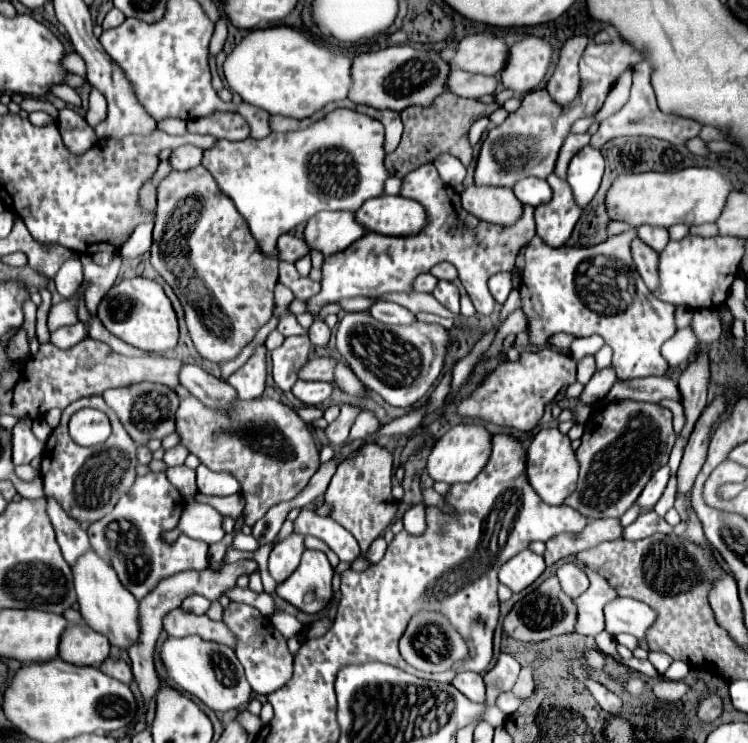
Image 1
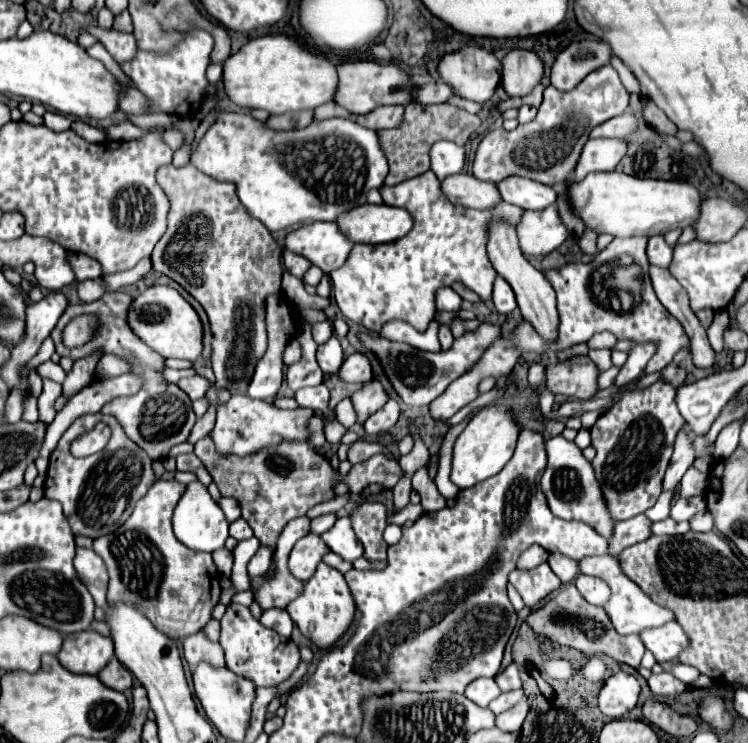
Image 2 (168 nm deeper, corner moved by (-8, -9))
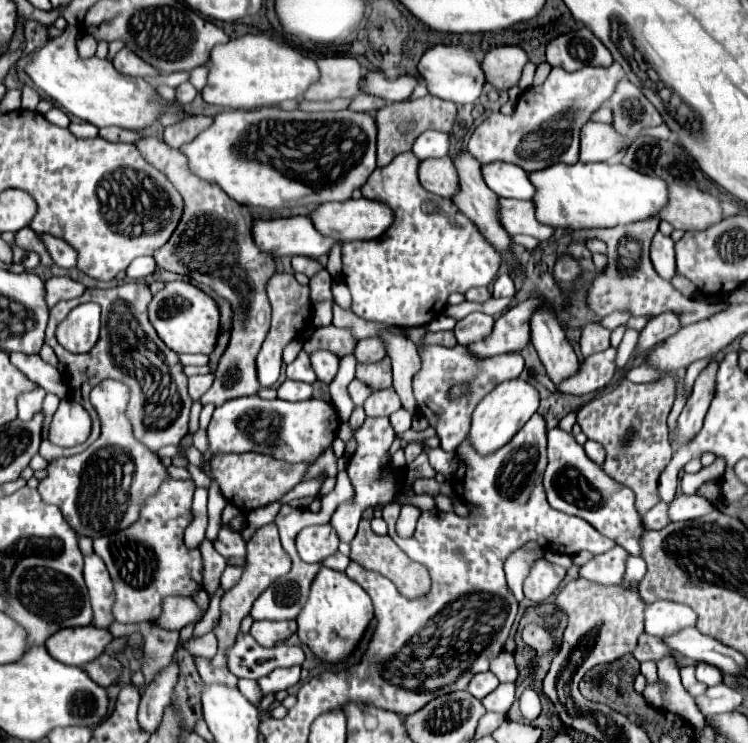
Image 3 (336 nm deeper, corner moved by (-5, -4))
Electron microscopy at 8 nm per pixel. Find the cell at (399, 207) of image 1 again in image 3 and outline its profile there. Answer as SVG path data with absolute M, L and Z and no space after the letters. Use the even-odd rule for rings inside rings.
M361 197L361 199L347 199L341 203L321 203L309 213L309 219L313 221L315 229L325 237L337 241L357 241L383 235L391 223L391 211L379 201L369 201Z

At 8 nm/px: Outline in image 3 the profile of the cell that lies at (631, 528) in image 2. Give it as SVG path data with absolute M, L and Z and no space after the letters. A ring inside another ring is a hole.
M657 503L651 511L647 511L645 515L643 515L643 519L645 519L645 527L647 529L661 529L661 527L665 527L671 519L669 519L669 515L667 515L667 509L669 509L669 503Z

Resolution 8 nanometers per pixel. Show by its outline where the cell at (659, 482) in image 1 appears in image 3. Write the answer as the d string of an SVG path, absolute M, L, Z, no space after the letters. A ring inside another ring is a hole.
M711 359L709 365L695 379L693 391L691 391L691 395L689 395L681 415L679 415L679 427L675 431L675 441L679 445L687 443L697 433L697 427L701 427L703 417L705 417L709 403L713 399L713 393L715 393L717 369L719 369L717 359Z

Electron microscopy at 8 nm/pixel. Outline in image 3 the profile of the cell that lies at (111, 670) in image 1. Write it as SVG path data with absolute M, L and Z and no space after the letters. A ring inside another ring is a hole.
M101 655L99 659L93 659L91 663L85 665L85 673L101 687L109 687L111 683L119 681L119 675L121 675L121 663L115 659L115 657L109 657L109 655Z

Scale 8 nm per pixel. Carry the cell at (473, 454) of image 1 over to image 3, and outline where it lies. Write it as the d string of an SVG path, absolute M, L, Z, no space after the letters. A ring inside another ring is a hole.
M509 379L499 383L493 391L489 391L477 405L475 413L473 413L473 423L471 423L471 431L469 431L469 439L473 443L473 447L481 453L481 455L489 455L493 451L497 451L499 447L503 447L505 443L509 443L509 439L531 419L531 415L537 411L539 407L539 391L535 389L535 385L531 381L525 379Z

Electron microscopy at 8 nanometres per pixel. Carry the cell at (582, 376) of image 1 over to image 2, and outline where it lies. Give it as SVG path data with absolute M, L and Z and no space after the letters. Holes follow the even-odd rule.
M590 350L588 356L594 360L594 364L598 366L600 372L606 372L612 366L612 362L610 362L610 350Z

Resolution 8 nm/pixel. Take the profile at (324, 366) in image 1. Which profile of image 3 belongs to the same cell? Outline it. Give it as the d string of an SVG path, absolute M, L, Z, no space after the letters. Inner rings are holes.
M361 339L355 347L355 357L359 363L375 363L385 355L385 343L381 339Z

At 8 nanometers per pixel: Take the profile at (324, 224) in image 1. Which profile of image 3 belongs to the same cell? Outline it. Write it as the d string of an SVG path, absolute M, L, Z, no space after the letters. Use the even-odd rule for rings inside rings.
M295 215L295 217L287 217L287 219L269 219L269 221L253 219L251 229L253 229L253 241L259 247L259 251L271 253L271 255L277 255L277 257L307 255L307 257L319 259L321 255L329 255L329 251L335 243L335 239L319 235L319 231L315 231L311 219L303 217L303 215Z

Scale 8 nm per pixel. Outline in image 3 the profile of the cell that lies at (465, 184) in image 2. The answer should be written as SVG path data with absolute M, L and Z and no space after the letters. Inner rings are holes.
M449 157L441 159L425 159L419 165L419 181L421 185L441 197L453 197L453 193L459 187L457 181L457 169L453 167L453 161Z

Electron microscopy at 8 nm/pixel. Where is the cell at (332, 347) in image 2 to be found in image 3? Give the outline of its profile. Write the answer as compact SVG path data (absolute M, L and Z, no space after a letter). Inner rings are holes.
M317 351L317 353L311 355L311 365L313 365L313 371L317 373L319 381L331 383L335 379L335 375L337 375L339 359L329 351Z

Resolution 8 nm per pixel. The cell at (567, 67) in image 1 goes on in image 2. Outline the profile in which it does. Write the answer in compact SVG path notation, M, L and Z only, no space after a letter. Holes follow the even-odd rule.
M580 40L564 48L552 66L552 86L570 92L574 90L592 70L610 62L612 50L606 42Z

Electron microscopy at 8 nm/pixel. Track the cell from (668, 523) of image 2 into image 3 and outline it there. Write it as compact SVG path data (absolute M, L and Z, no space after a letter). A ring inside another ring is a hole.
M679 495L669 505L669 517L671 521L689 521L707 515L713 509L715 505L701 495Z

